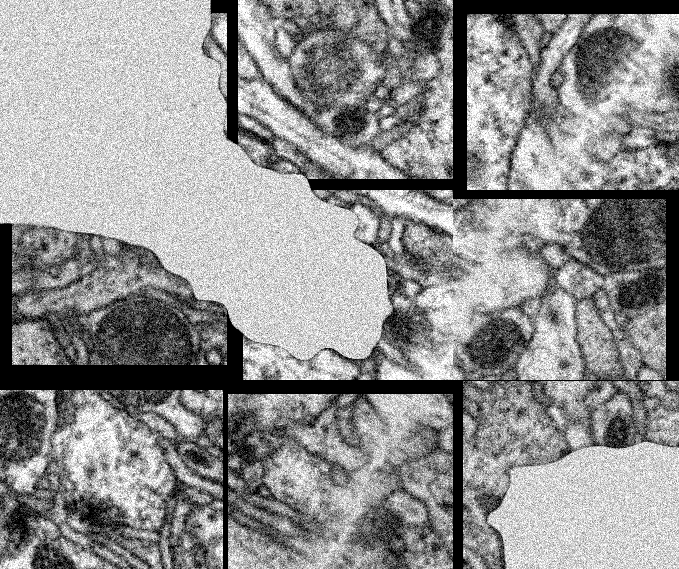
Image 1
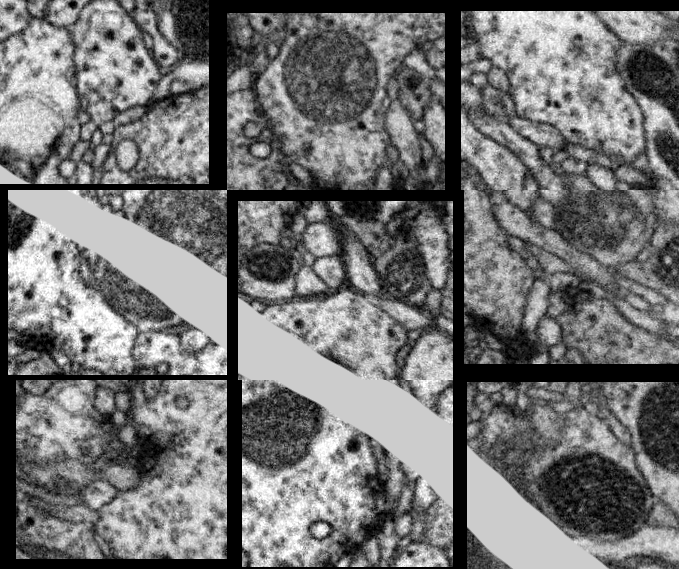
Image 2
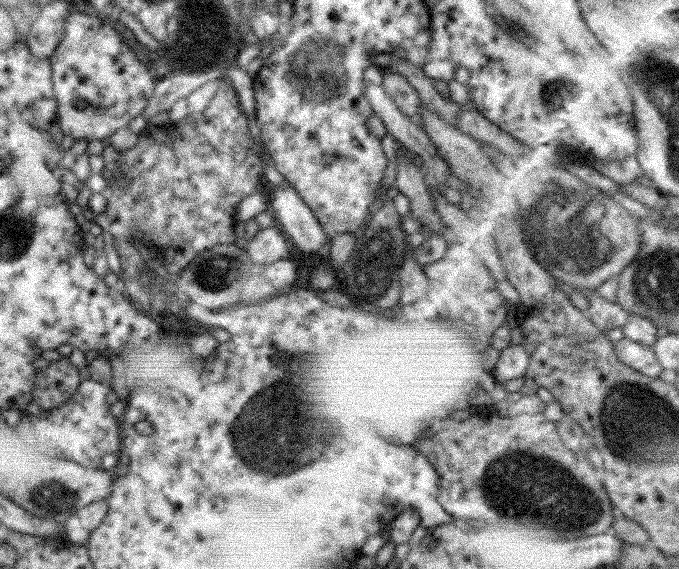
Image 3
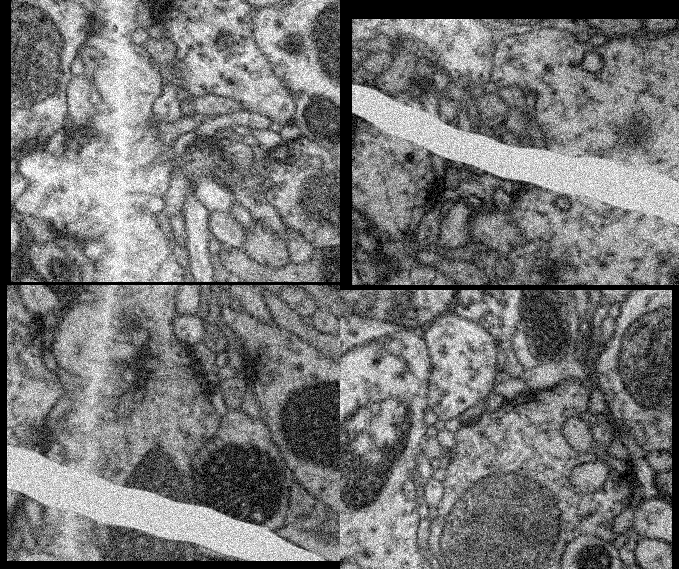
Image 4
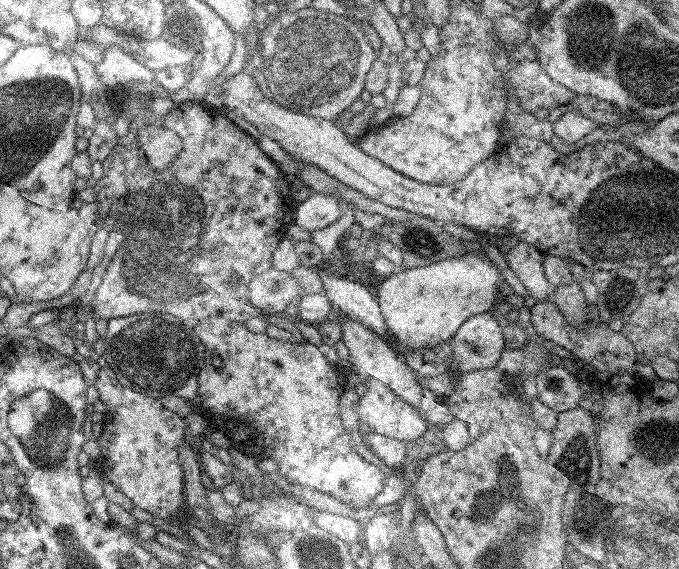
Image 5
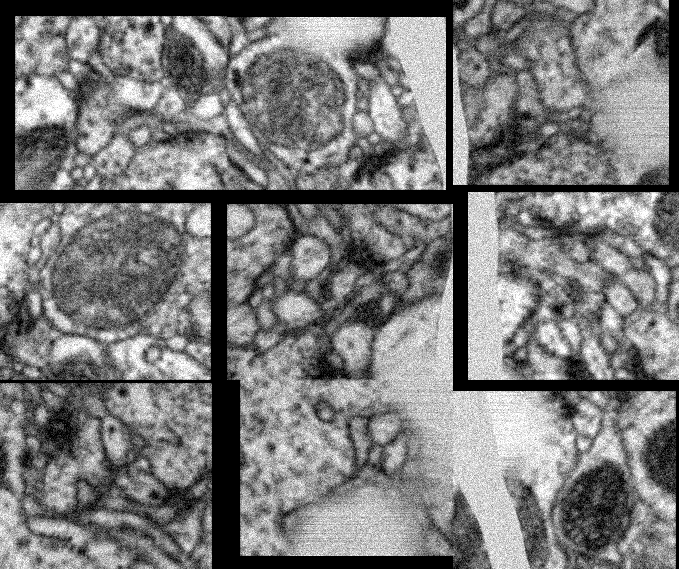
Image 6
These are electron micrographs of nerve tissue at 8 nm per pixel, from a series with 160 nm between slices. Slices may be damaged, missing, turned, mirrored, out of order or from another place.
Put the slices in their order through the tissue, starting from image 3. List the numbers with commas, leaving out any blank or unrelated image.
3, 2, 4, 6, 5, 1

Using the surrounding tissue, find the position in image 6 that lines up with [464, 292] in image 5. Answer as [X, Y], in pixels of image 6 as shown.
[527, 289]

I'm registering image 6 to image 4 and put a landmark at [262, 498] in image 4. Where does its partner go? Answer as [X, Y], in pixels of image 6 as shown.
[605, 531]

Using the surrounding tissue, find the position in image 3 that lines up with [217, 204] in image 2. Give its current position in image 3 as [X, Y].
[181, 225]

